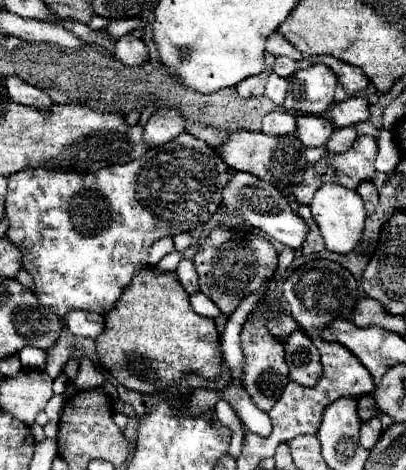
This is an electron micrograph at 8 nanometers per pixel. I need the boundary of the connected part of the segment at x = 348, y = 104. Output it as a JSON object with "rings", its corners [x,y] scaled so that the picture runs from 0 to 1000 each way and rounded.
{"rings":[[[882,204],[833,217],[813,238],[813,260],[828,272],[847,272],[847,268],[872,268],[882,260],[901,260],[906,247],[911,247],[906,213],[897,204]]]}

